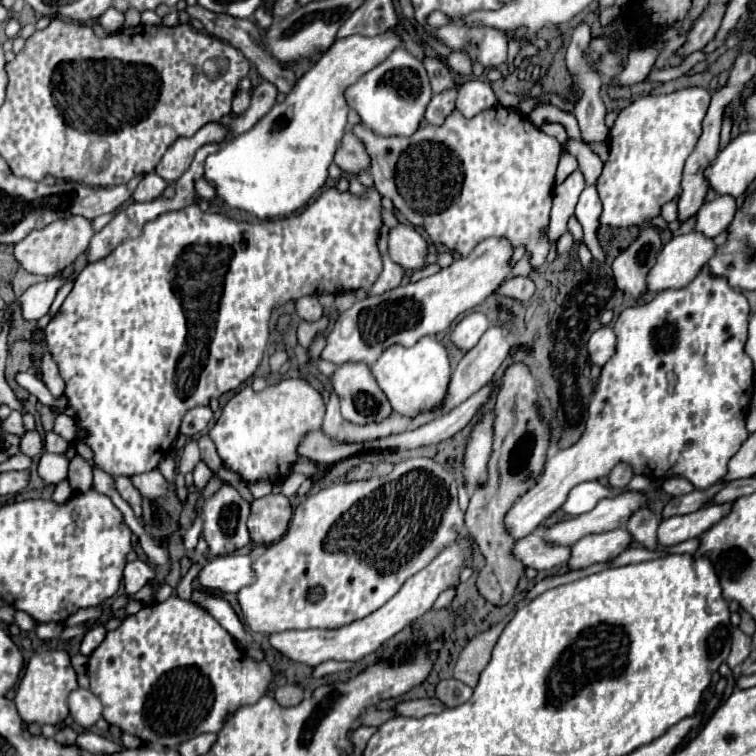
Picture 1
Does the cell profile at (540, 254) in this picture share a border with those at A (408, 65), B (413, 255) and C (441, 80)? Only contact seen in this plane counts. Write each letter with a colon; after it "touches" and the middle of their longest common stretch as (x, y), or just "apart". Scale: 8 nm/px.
A: touches (389, 135)
B: touches (414, 226)
C: apart

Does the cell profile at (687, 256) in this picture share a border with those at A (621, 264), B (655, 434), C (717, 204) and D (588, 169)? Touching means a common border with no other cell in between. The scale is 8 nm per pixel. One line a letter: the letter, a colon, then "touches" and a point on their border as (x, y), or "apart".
A: touches (651, 267)
B: touches (685, 285)
C: touches (703, 235)
D: apart

